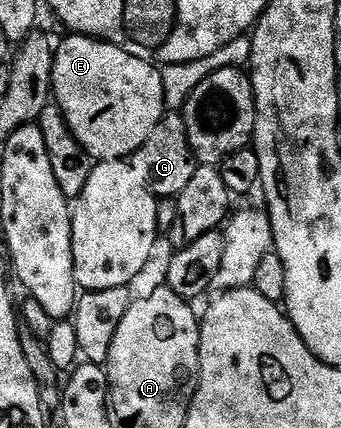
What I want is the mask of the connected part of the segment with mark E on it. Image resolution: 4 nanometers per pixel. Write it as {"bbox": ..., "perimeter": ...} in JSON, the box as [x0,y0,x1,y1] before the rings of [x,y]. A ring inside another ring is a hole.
{"bbox":[52,34,167,161],"perimeter":[[[69,34],[66,37],[61,45],[60,43],[56,45],[54,51],[52,99],[55,101],[56,107],[60,108],[62,114],[67,118],[67,126],[72,130],[74,138],[81,143],[83,150],[87,150],[87,154],[93,157],[94,161],[124,160],[132,157],[133,153],[139,150],[139,146],[143,146],[143,142],[147,142],[147,138],[151,138],[151,130],[155,130],[155,126],[159,126],[162,116],[166,115],[167,112],[161,68],[146,57],[135,55],[129,51],[128,47],[114,44],[108,40],[99,40],[96,36]]]}

